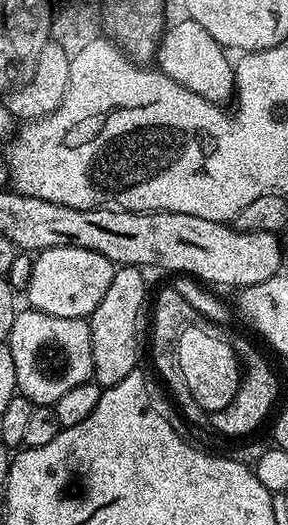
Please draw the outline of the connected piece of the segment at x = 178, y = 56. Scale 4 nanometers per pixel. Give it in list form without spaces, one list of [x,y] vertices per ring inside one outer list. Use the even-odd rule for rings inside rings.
[[[189,19],[181,20],[163,32],[162,40],[158,42],[157,68],[164,75],[168,75],[168,79],[180,83],[188,91],[208,99],[214,105],[225,106],[236,93],[235,62],[226,58],[227,50],[220,43],[216,43],[216,39],[212,39],[212,35],[208,35],[208,31],[200,27],[200,23]]]

